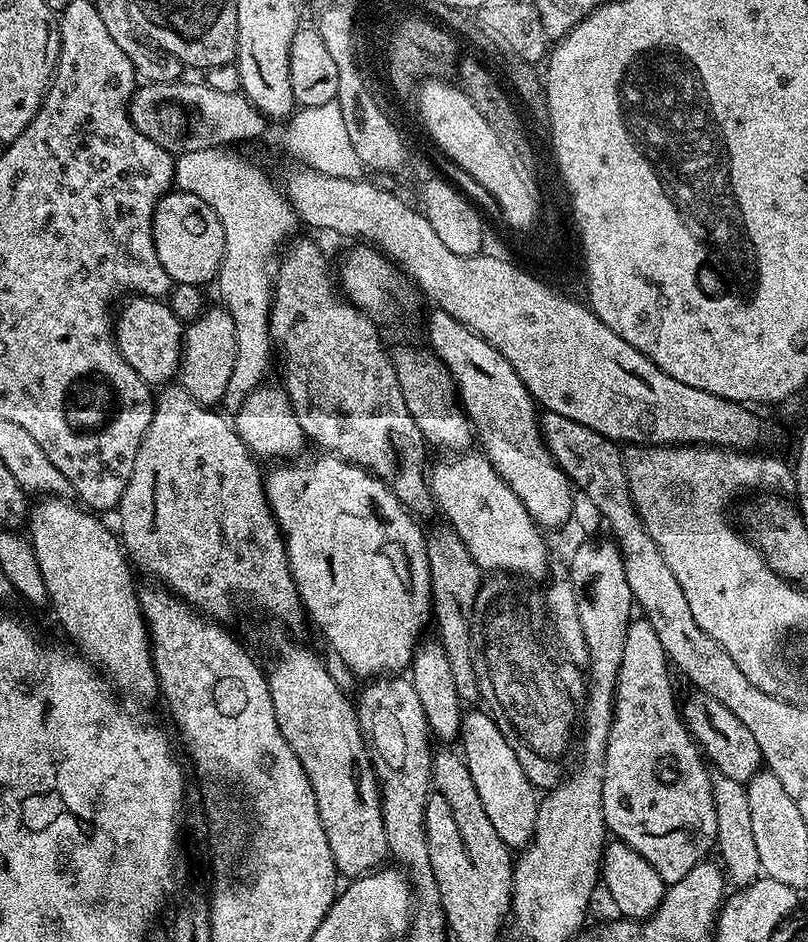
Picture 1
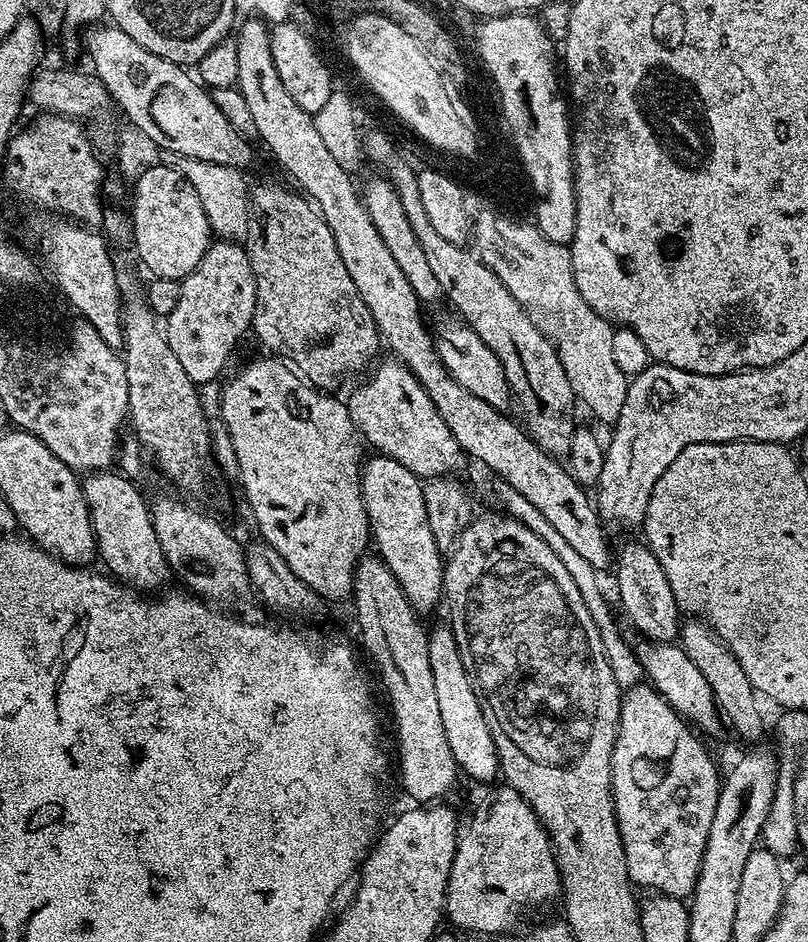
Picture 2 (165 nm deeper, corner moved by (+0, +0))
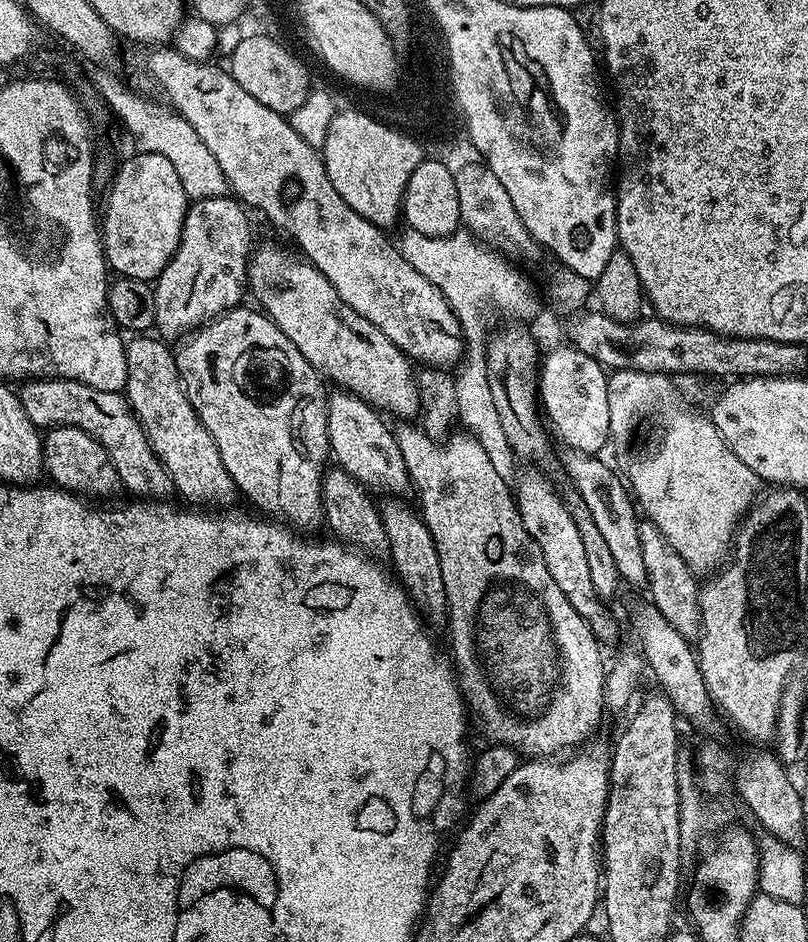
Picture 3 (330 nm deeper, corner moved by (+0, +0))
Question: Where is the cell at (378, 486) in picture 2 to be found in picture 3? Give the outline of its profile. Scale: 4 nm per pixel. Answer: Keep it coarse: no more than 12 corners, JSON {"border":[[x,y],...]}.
{"border":[[353,392],[328,397],[335,463],[400,498],[408,467],[396,433]]}

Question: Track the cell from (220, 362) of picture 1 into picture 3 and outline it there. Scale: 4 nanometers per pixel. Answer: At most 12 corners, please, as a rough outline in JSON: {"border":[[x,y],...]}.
{"border":[[231,195],[189,203],[154,281],[155,331],[187,337],[243,301],[254,248]]}

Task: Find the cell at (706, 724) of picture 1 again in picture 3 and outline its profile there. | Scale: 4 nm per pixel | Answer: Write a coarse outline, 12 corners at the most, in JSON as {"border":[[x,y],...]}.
{"border":[[540,472],[515,485],[522,524],[597,640],[620,628],[594,590],[563,495]]}

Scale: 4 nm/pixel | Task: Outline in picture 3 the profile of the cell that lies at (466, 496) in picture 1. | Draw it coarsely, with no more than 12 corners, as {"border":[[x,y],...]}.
{"border":[[280,244],[250,296],[302,358],[381,413],[419,417],[413,361]]}

